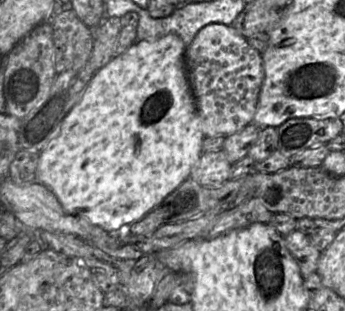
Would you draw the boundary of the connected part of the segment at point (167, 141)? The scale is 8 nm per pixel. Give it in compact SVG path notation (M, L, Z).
M170 33L156 40L136 41L123 54L113 57L107 65L96 72L81 99L65 117L59 134L40 152L37 181L48 186L55 193L68 214L84 219L106 232L121 233L129 225L155 208L183 181L190 177L191 171L203 153L202 141L205 136L202 130L202 120L198 114L189 82L185 53L186 46L182 39L177 34Z

